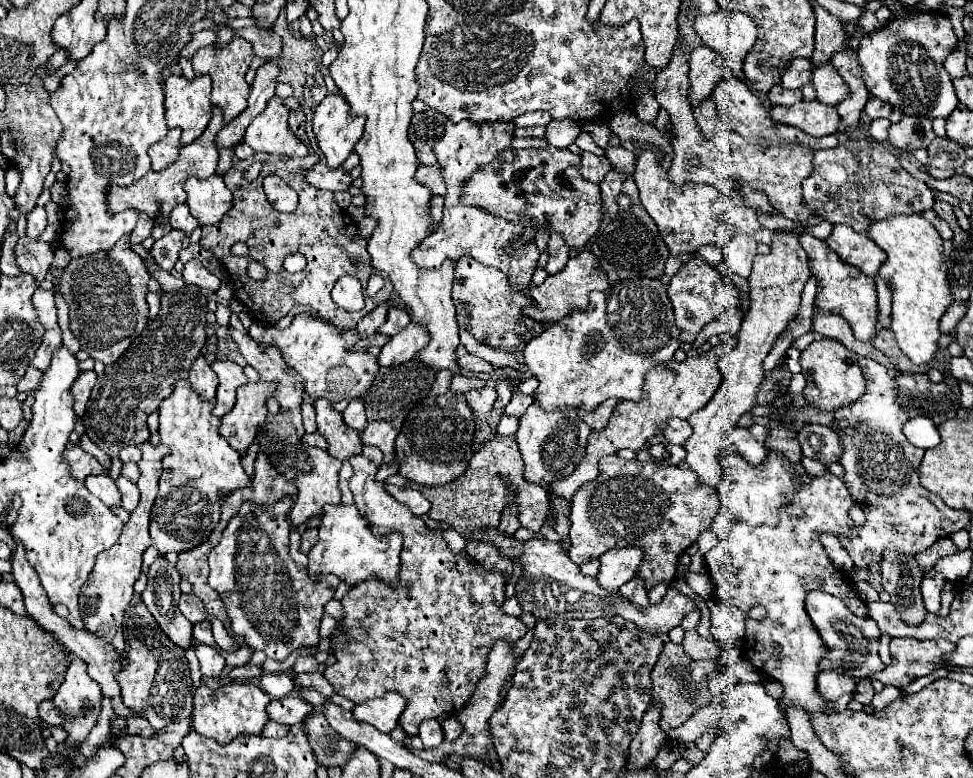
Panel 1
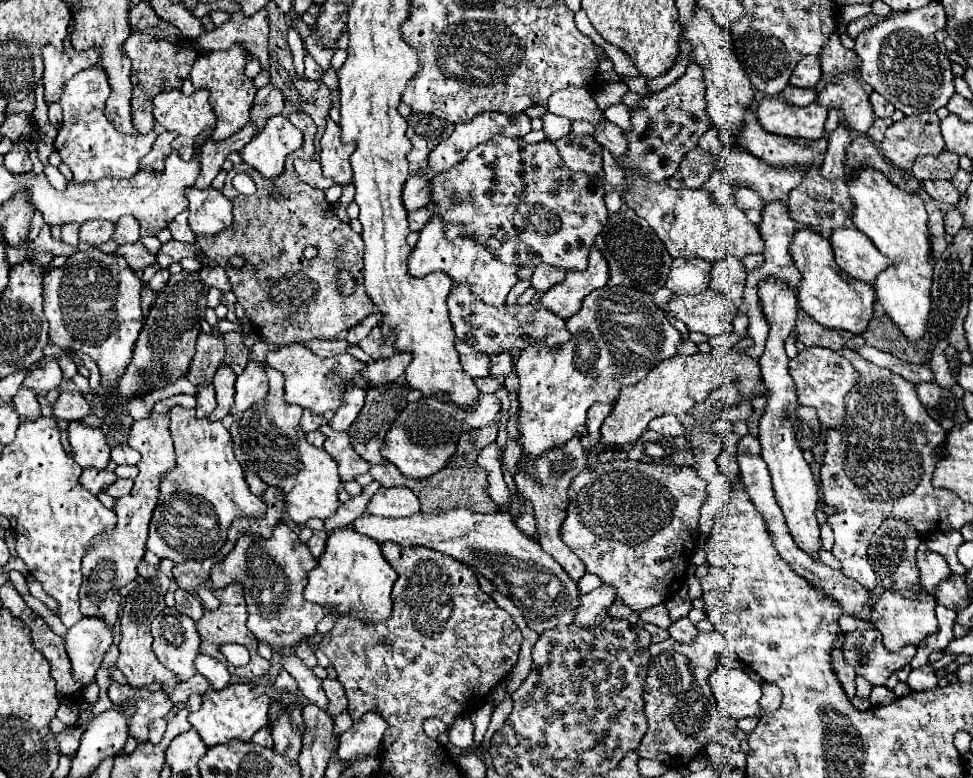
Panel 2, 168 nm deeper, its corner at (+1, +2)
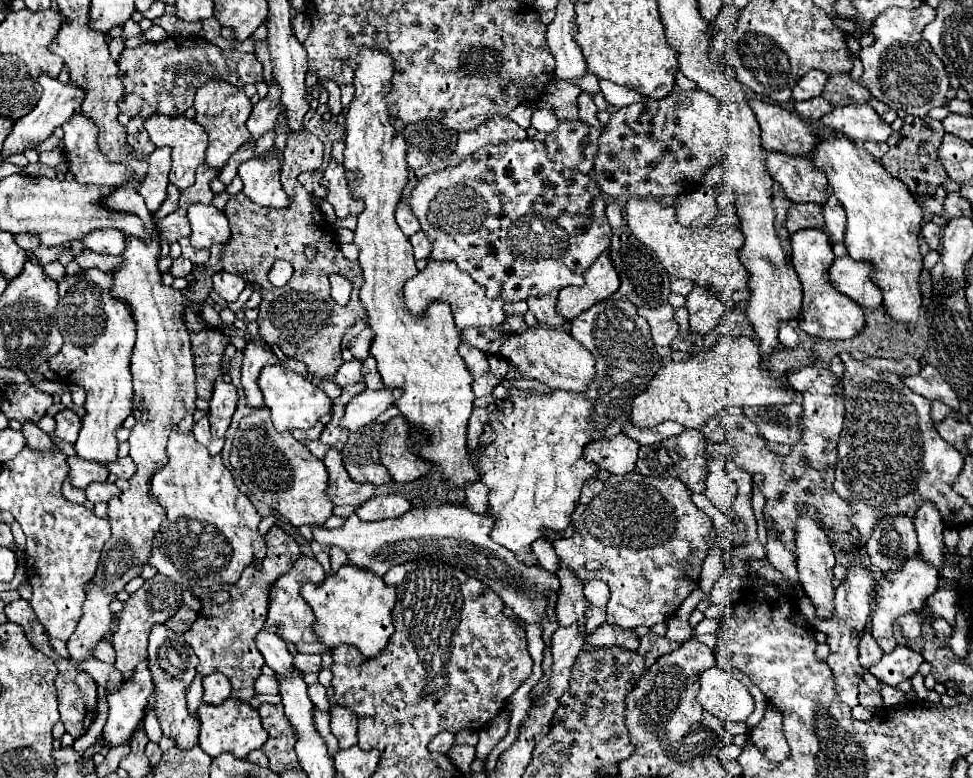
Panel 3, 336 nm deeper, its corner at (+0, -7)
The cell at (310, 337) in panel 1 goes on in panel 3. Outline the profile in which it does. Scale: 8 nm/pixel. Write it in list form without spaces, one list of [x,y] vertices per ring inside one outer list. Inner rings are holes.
[[[282,364],[266,366],[260,372],[258,384],[264,394],[264,404],[272,410],[272,422],[278,432],[292,430],[292,428],[310,430],[324,414],[330,412],[332,400],[324,394],[324,390],[318,388],[314,382],[310,382],[306,376],[302,376],[290,368],[284,368]]]

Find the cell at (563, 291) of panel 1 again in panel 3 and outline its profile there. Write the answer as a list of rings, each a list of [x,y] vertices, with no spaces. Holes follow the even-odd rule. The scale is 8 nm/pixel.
[[[604,252],[598,256],[594,266],[584,272],[584,284],[582,286],[568,286],[568,288],[560,290],[556,312],[564,320],[570,322],[580,312],[588,310],[592,304],[614,294],[618,290],[618,286],[620,286],[618,274],[610,262],[608,252]]]

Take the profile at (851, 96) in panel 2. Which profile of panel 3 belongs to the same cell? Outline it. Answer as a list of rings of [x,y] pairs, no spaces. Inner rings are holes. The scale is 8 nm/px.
[[[852,102],[844,108],[834,108],[830,114],[824,114],[822,124],[856,142],[886,142],[892,134],[890,124],[886,124],[868,104]]]

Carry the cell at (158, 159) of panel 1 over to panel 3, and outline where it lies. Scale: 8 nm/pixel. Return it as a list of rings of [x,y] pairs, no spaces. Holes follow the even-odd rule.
[[[170,146],[156,148],[148,156],[148,172],[142,178],[142,182],[136,186],[138,194],[144,198],[148,210],[154,214],[158,206],[166,198],[166,186],[168,186],[168,172],[170,172]]]

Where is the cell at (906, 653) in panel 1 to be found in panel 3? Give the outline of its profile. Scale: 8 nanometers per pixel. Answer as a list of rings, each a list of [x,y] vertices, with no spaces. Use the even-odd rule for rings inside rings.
[[[920,556],[906,560],[904,568],[898,572],[890,572],[882,576],[882,580],[876,586],[876,606],[870,616],[870,630],[874,640],[884,652],[892,652],[896,646],[894,640],[894,624],[904,614],[918,614],[926,602],[926,598],[938,588],[938,576],[932,566],[928,566]]]

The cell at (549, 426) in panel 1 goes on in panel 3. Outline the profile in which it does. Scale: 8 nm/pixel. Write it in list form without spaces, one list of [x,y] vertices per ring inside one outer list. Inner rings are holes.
[[[560,562],[560,568],[556,572],[556,576],[560,578],[560,592],[558,592],[558,602],[556,602],[556,618],[560,626],[570,626],[570,624],[578,624],[580,630],[584,630],[584,610],[588,608],[588,600],[584,598],[584,582],[580,582],[580,578],[576,578],[572,574],[572,570],[568,570],[568,566],[564,566]]]

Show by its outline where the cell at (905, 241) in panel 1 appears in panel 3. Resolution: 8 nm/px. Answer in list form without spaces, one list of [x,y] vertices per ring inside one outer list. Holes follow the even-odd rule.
[[[820,136],[820,142],[814,150],[814,164],[826,172],[832,192],[840,198],[846,210],[848,222],[844,244],[848,254],[854,260],[870,260],[876,266],[872,278],[884,294],[882,306],[886,312],[896,322],[916,322],[922,308],[922,254],[918,236],[924,212],[920,204],[912,198],[904,182],[888,174],[884,166],[864,150],[862,144],[856,144],[846,136]]]

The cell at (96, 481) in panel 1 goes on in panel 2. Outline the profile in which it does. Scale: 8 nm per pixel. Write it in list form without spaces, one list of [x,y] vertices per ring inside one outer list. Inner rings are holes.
[[[83,469],[81,477],[79,477],[79,483],[87,491],[91,491],[93,495],[97,495],[103,489],[103,485],[113,483],[115,479],[117,479],[117,475],[111,473],[111,471],[107,471],[107,469]]]

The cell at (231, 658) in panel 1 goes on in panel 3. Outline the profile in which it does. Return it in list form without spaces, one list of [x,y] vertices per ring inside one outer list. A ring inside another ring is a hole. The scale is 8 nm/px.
[[[272,526],[266,534],[266,558],[258,564],[254,562],[252,566],[246,566],[240,580],[236,584],[218,584],[212,590],[194,586],[190,588],[192,594],[202,602],[202,610],[198,612],[196,622],[188,632],[184,632],[186,642],[192,646],[194,654],[198,656],[198,666],[196,670],[200,674],[212,674],[212,672],[222,672],[228,676],[232,684],[232,698],[250,702],[250,698],[256,696],[254,682],[262,674],[264,658],[254,642],[256,634],[262,630],[262,624],[266,620],[266,610],[268,610],[268,590],[276,582],[278,576],[290,570],[292,562],[298,558],[300,548],[294,542],[294,538],[284,532],[278,526]],[[214,590],[226,590],[230,594],[228,602],[222,606],[214,606],[210,602],[210,594]]]

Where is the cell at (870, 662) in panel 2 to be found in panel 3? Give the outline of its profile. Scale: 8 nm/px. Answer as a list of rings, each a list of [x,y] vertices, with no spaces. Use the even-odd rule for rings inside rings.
[[[900,644],[890,654],[882,654],[880,662],[876,666],[872,666],[870,674],[876,676],[884,684],[896,686],[898,682],[912,678],[918,672],[922,662],[924,662],[924,658],[918,652]]]

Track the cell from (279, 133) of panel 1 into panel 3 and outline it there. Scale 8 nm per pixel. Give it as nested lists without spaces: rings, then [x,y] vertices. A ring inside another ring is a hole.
[[[272,146],[268,152],[246,160],[238,168],[238,176],[244,182],[242,192],[260,206],[288,206],[288,194],[280,184],[280,160],[278,146]]]

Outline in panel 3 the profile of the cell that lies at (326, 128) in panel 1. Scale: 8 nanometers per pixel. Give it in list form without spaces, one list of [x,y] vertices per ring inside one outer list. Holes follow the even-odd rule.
[[[334,158],[330,160],[328,168],[324,170],[322,182],[328,188],[326,200],[334,206],[338,218],[356,216],[356,214],[360,214],[360,210],[364,210],[362,202],[356,200],[356,198],[352,198],[352,194],[348,190],[348,178],[346,178],[344,166],[340,166]]]

